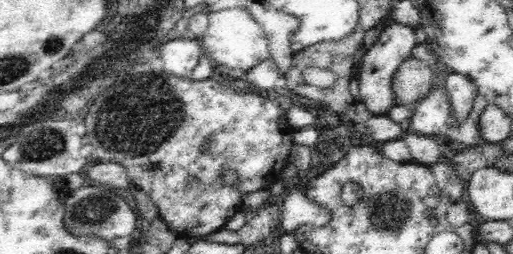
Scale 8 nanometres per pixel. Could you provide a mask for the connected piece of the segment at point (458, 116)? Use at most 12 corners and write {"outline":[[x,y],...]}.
{"outline":[[450,71],[451,118],[467,118],[479,94],[475,80]]}

